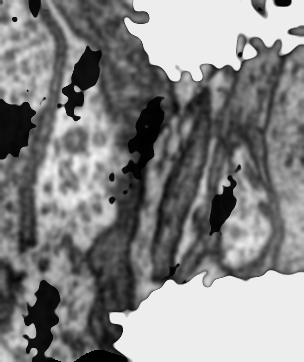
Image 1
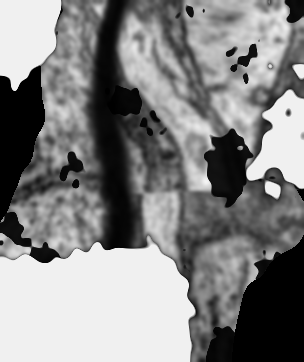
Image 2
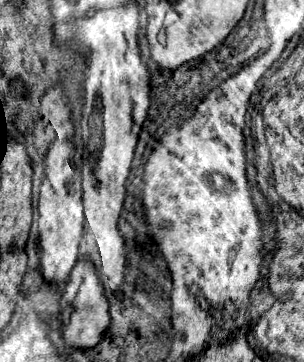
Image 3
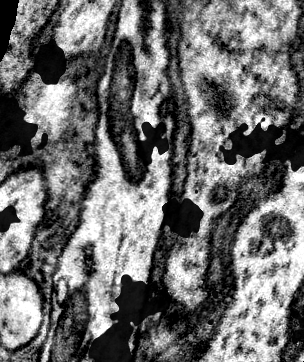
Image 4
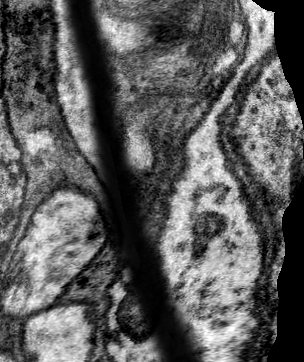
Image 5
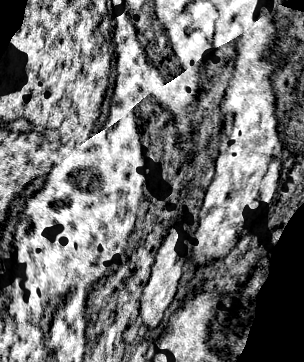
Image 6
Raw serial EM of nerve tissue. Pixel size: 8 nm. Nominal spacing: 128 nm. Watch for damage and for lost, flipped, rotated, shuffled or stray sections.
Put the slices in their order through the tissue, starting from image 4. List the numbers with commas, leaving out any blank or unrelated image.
4, 5, 1, 3, 6, 2

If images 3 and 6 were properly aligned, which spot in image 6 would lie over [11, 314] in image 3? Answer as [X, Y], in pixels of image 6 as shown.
[201, 335]

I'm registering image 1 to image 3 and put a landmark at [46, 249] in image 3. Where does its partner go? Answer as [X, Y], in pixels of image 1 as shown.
[262, 213]

